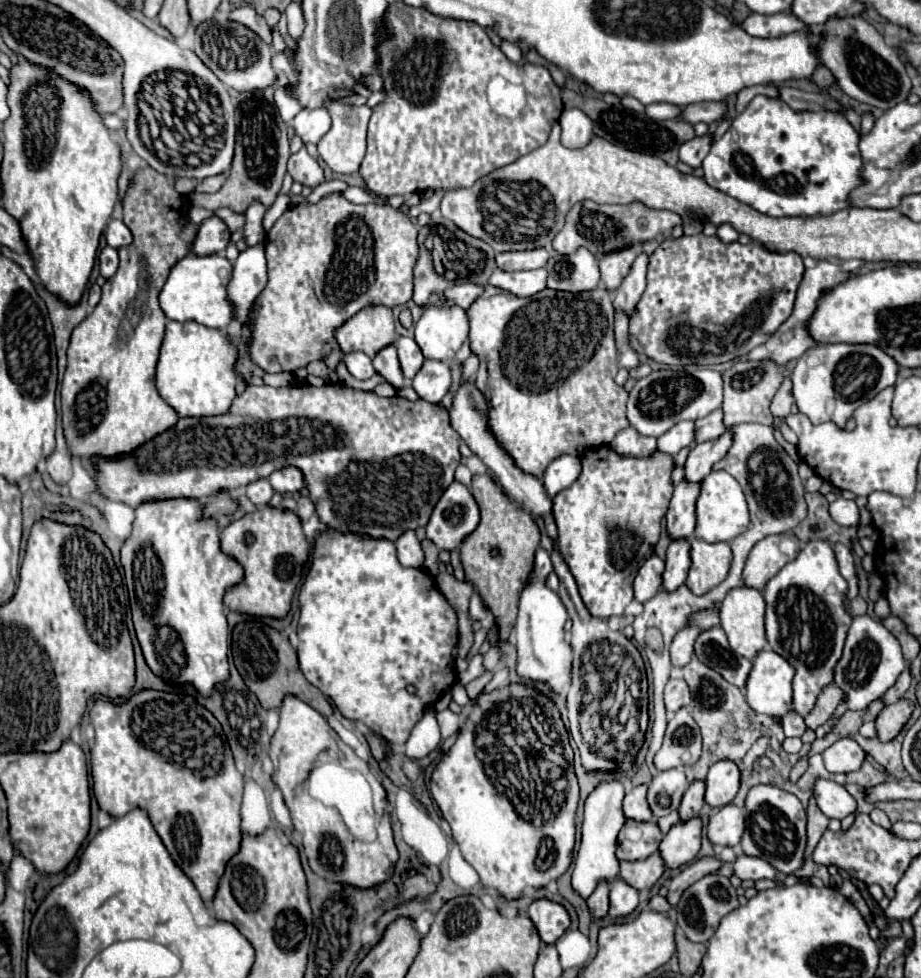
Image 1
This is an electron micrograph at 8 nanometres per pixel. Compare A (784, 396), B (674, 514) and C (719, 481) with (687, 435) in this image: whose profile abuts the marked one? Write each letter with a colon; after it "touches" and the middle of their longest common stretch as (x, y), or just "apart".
A: apart
B: apart
C: apart

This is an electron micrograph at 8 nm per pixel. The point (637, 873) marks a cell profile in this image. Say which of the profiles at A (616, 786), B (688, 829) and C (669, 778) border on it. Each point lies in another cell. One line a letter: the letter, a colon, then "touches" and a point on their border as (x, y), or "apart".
A: touches (619, 868)
B: touches (662, 858)
C: apart

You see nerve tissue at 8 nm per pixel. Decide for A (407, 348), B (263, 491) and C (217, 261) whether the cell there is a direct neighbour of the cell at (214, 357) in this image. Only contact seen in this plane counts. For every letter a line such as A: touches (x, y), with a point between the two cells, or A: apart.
A: apart
B: apart
C: touches (198, 323)

